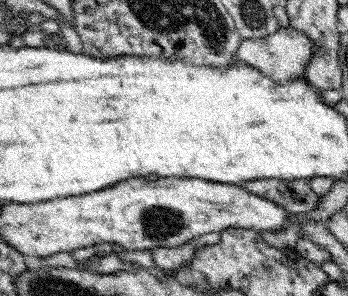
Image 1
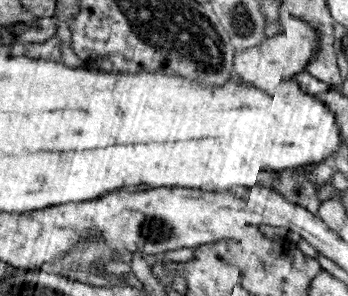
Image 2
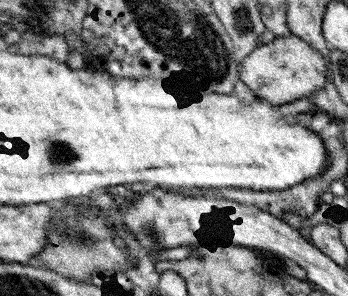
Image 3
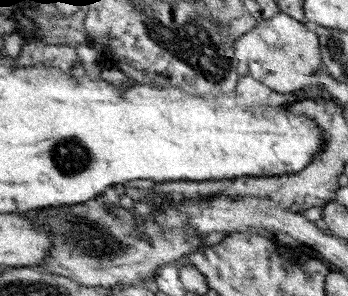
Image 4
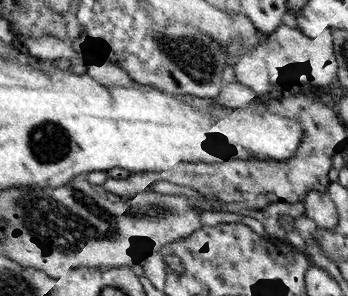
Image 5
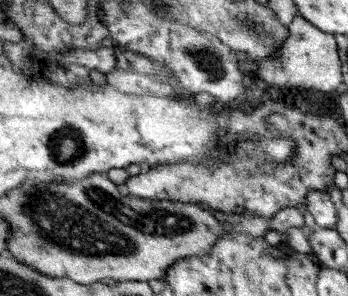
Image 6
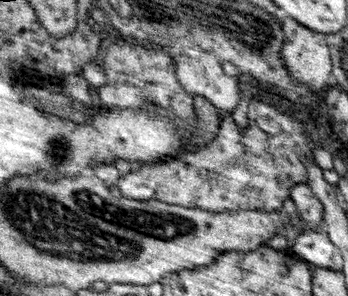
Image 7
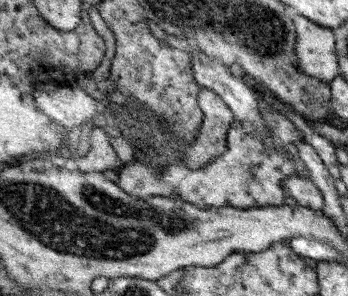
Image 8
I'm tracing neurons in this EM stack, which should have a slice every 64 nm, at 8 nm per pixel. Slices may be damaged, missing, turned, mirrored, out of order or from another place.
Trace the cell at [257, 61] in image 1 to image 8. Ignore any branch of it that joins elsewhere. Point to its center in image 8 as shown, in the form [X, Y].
[317, 45]

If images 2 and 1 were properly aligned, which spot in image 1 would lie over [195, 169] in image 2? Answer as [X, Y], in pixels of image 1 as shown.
[203, 160]

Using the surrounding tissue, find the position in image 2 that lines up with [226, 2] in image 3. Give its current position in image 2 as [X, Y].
[221, 0]

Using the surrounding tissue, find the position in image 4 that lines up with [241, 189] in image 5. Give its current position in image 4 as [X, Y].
[253, 200]

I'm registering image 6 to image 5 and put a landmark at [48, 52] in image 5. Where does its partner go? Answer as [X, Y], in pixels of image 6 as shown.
[64, 55]

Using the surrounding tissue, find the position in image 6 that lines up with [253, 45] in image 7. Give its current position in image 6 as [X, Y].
[262, 42]

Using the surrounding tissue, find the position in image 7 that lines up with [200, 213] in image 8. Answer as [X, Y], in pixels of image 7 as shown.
[194, 216]

